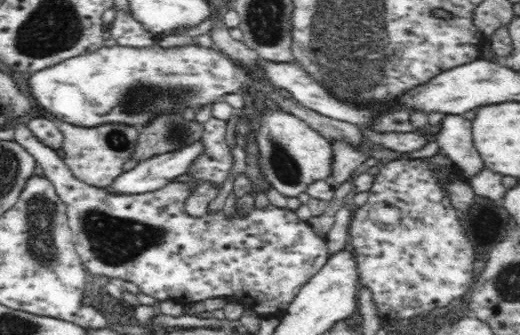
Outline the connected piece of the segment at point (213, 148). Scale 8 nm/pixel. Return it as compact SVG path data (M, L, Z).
M212 117L203 124L203 154L189 166L186 173L192 176L192 187L200 180L206 180L221 188L233 168L232 150L226 142L226 121Z

